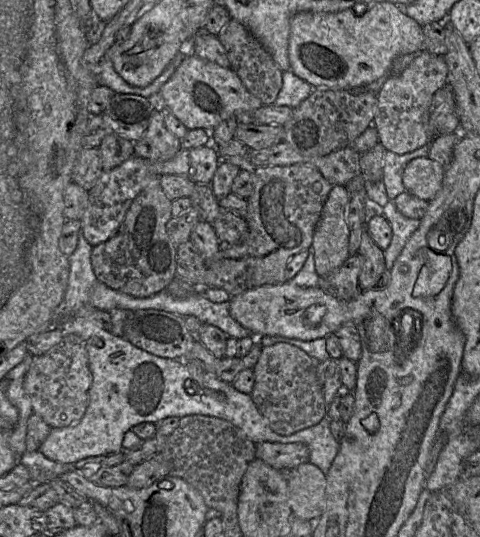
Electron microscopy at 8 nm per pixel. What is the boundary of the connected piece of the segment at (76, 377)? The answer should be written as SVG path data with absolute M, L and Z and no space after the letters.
M66 334L46 353L37 356L24 382L33 407L51 428L65 427L78 422L88 407L92 374L86 342L77 334Z

